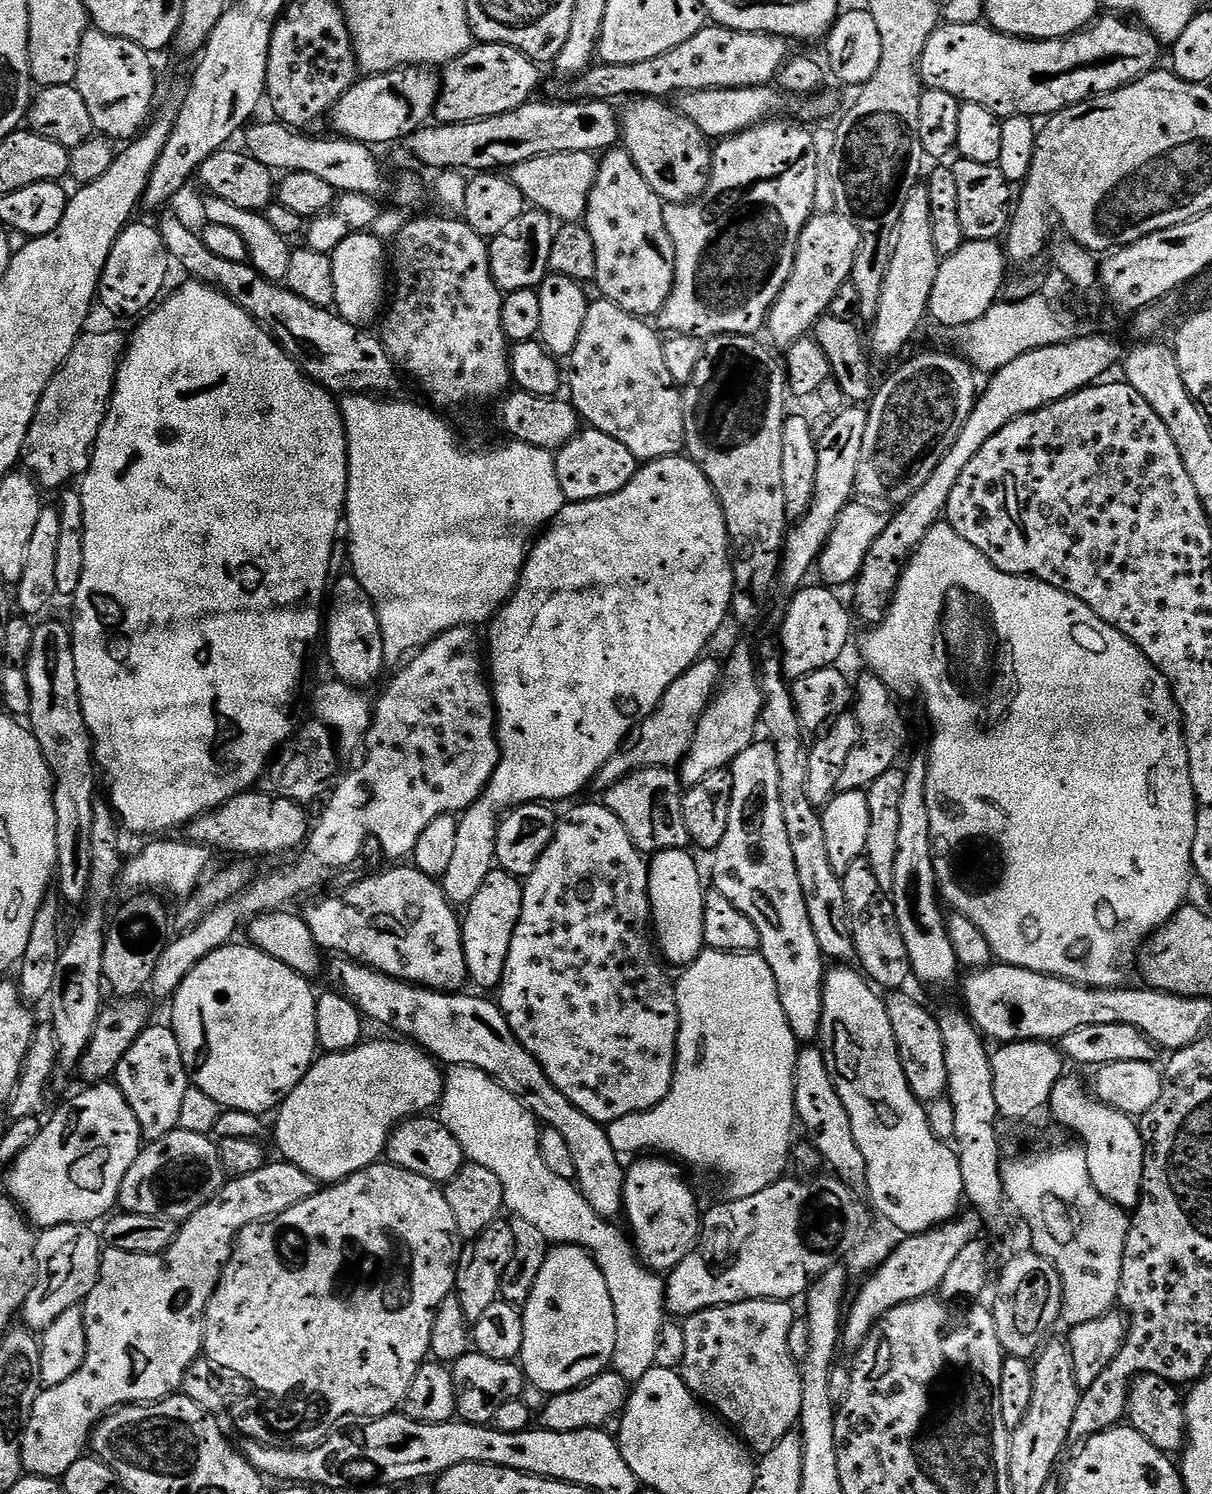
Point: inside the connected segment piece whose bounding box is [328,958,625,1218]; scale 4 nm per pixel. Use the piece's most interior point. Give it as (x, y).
(456, 1030)

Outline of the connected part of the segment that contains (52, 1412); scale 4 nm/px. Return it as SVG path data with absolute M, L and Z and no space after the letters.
M279 1162L280 1164L265 1163L263 1168L254 1170L245 1176L237 1176L227 1181L228 1185L224 1189L217 1191L206 1203L200 1207L190 1219L183 1221L179 1225L178 1231L173 1235L172 1243L164 1249L163 1252L155 1252L147 1256L146 1254L130 1254L122 1250L114 1250L113 1248L101 1251L100 1269L95 1269L94 1279L91 1281L90 1287L87 1289L86 1295L82 1301L84 1309L84 1334L86 1336L86 1354L82 1366L78 1366L76 1373L70 1378L66 1378L66 1382L62 1382L53 1388L43 1389L39 1394L40 1397L32 1404L32 1409L28 1412L28 1421L24 1424L24 1429L20 1432L20 1444L18 1440L18 1457L19 1463L22 1465L25 1473L42 1476L45 1478L63 1478L66 1470L70 1470L70 1466L76 1460L81 1459L80 1443L85 1443L86 1437L91 1433L97 1422L108 1415L109 1412L131 1406L133 1404L154 1404L157 1400L167 1400L169 1396L177 1391L176 1388L180 1384L180 1379L184 1374L188 1374L192 1367L193 1360L197 1359L202 1352L202 1339L204 1336L204 1310L212 1292L216 1288L218 1279L218 1268L212 1265L212 1255L220 1248L223 1240L231 1241L240 1229L245 1228L248 1224L259 1224L265 1220L271 1220L273 1216L282 1214L286 1210L290 1210L293 1204L302 1202L306 1198L310 1198L318 1190L318 1181L309 1176L305 1176L303 1172L287 1162Z

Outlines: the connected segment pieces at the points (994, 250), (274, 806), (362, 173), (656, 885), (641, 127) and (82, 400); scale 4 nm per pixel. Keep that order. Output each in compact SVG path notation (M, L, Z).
M969 240L961 243L957 252L952 252L939 261L936 281L928 298L927 315L951 330L982 318L997 303L1002 292L1006 256L999 243L990 240Z
M249 790L230 798L221 808L205 812L182 829L183 839L189 844L202 844L209 850L221 848L224 852L241 852L244 858L252 856L280 856L291 848L299 849L307 841L310 816L294 800L275 800L259 790Z
M271 122L272 124L247 125L243 133L247 155L253 156L262 166L266 166L273 173L287 174L301 172L314 174L314 178L321 180L336 194L351 194L354 196L375 197L376 191L383 186L384 180L376 169L376 160L371 156L369 149L362 144L343 138L332 140L310 140L289 128L287 124Z
M667 848L665 852L657 852L651 860L646 868L646 908L650 913L650 928L654 933L655 947L665 961L668 959L672 964L687 966L705 947L704 932L699 919L703 915L700 876L696 873L691 858L680 848Z
M632 98L622 108L622 145L629 160L638 170L638 174L647 182L653 197L664 199L668 204L682 204L693 199L692 196L700 188L704 180L704 171L710 168L710 156L700 143L701 137L683 119L668 108L663 108L661 101L656 98Z
M85 331L70 350L64 365L44 388L28 427L22 453L22 464L29 468L31 479L41 489L63 489L63 484L72 475L83 473L108 410L114 373L125 347L125 333L123 336L120 332Z

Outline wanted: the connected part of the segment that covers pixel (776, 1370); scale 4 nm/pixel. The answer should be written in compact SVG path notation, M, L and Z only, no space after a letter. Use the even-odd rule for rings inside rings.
M747 1300L724 1304L720 1308L702 1310L687 1317L680 1332L684 1339L678 1365L680 1380L705 1409L713 1413L716 1411L729 1424L727 1427L733 1433L736 1431L735 1435L745 1445L748 1443L756 1454L769 1452L780 1439L789 1435L797 1419L800 1398L797 1366L787 1353L788 1335L782 1332L783 1326L790 1326L794 1321L792 1306L783 1300Z

